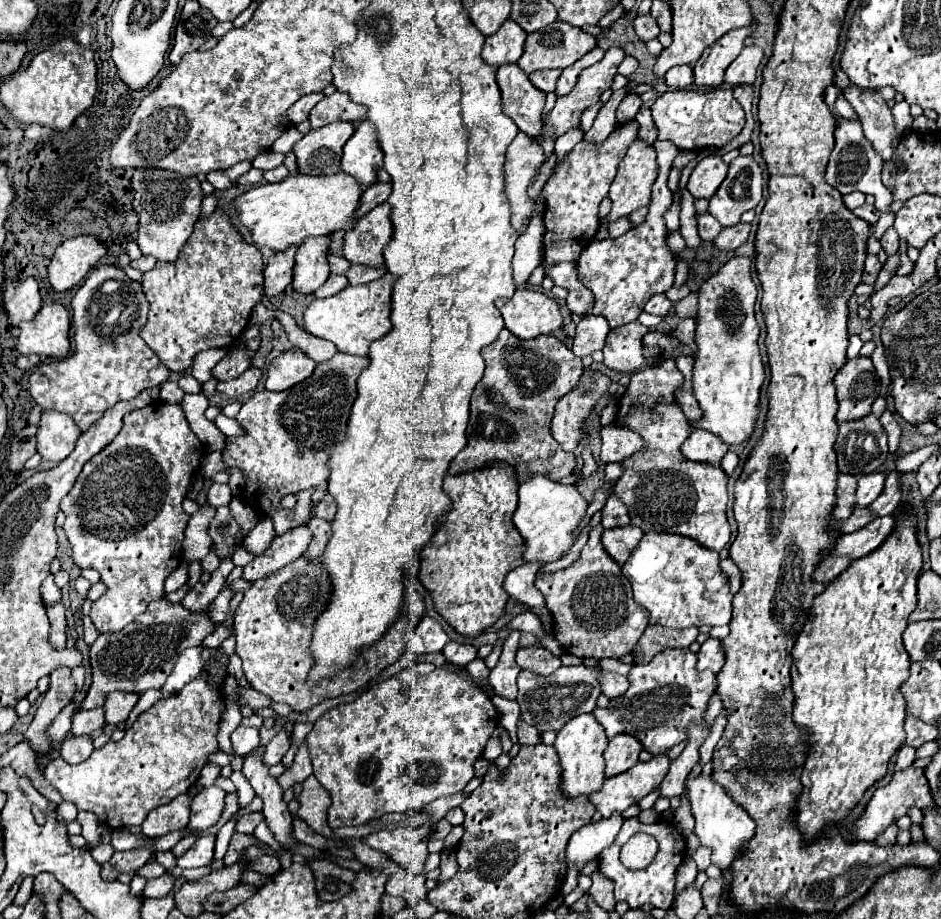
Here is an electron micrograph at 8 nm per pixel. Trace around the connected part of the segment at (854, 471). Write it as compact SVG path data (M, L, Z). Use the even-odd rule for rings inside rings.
M866 415L864 419L858 421L848 421L848 423L838 423L838 439L836 439L836 455L838 455L838 469L840 473L850 473L850 475L868 475L876 471L888 457L888 439L884 433L884 427L874 415Z

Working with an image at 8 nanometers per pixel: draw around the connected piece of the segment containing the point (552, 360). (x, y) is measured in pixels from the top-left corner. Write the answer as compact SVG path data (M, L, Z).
M502 329L498 339L482 349L486 371L472 393L468 445L454 457L448 473L458 475L474 471L492 463L506 463L514 467L520 483L534 475L544 475L550 481L564 479L574 473L576 459L564 453L550 433L556 403L578 387L584 373L582 359L578 359L554 335L542 335L530 341L514 337Z

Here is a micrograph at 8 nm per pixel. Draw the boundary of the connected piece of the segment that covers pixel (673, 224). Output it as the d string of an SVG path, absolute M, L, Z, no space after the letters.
M672 203L672 205L670 205L670 209L666 211L666 227L668 227L668 231L670 231L670 233L680 229L678 213L680 213L680 205L676 205L676 203Z

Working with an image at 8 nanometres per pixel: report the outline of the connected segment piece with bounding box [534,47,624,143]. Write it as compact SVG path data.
M610 47L610 49L606 51L606 55L604 55L602 61L598 61L596 65L584 69L584 71L580 73L578 83L576 83L576 87L572 89L572 93L568 93L568 95L564 95L564 97L558 97L554 109L550 111L548 119L544 121L544 133L542 133L538 139L534 139L534 143L542 143L548 135L560 137L560 135L566 133L568 129L576 127L576 125L580 123L582 111L588 109L588 107L592 107L594 103L598 103L598 101L600 101L600 95L602 95L606 89L610 89L610 85L612 85L612 81L614 81L614 75L616 75L616 69L618 69L618 65L620 65L622 61L624 61L624 51L622 51L620 47Z

